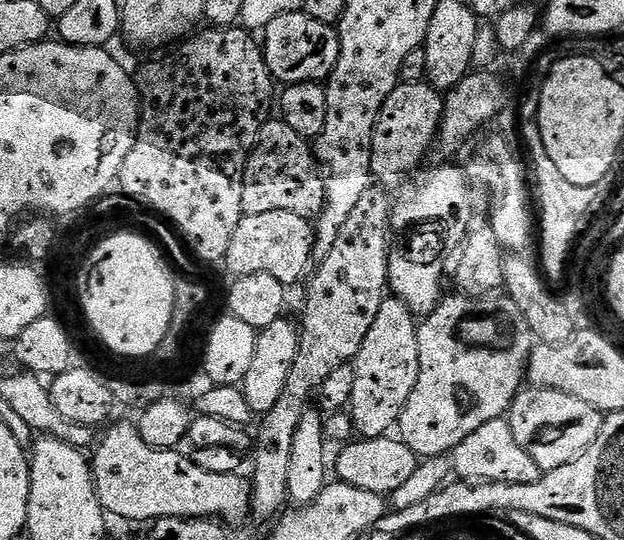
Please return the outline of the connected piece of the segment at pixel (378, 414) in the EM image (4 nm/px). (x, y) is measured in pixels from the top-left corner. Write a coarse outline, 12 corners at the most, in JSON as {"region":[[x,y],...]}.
{"region":[[387,299],[353,365],[347,412],[384,437],[419,379],[418,322]]}

